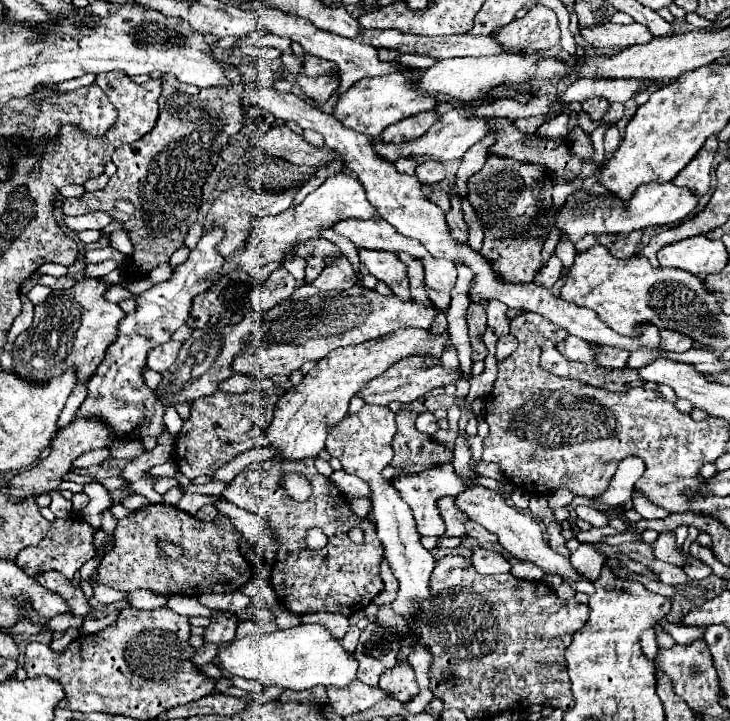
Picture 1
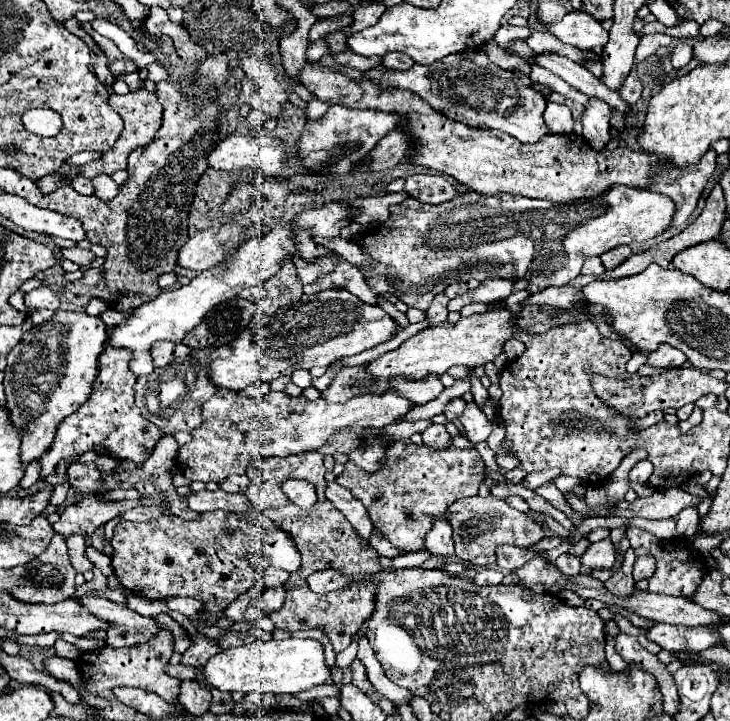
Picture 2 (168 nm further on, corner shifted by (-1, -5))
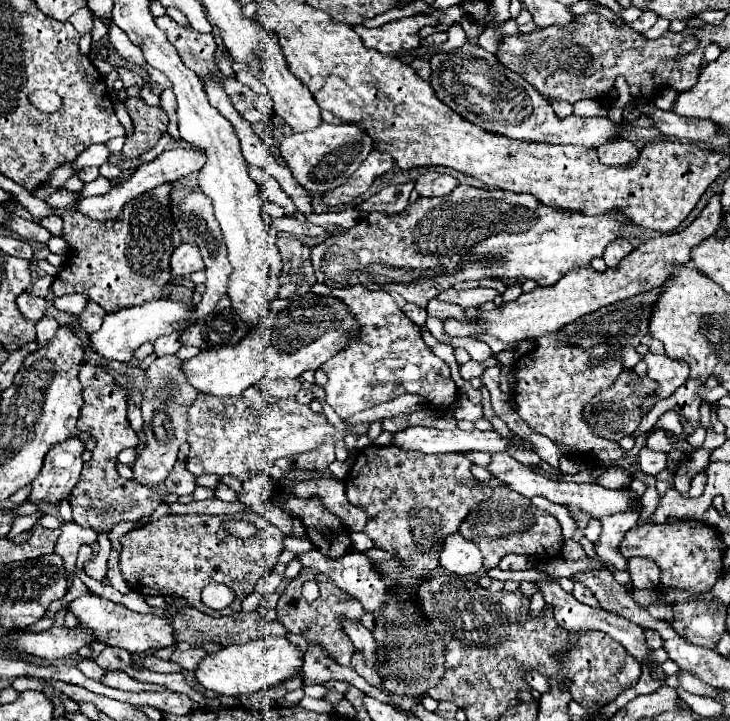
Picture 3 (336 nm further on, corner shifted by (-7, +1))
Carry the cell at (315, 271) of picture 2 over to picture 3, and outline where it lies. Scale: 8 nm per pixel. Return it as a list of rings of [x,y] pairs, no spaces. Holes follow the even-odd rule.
[[[457,185],[453,189],[453,193],[449,193],[445,199],[427,199],[427,197],[419,197],[417,201],[409,203],[405,211],[395,213],[395,215],[387,215],[387,213],[369,213],[367,217],[363,217],[355,227],[347,229],[345,235],[341,235],[341,239],[325,239],[317,245],[311,247],[311,261],[315,267],[315,277],[319,283],[331,285],[331,287],[343,287],[343,285],[353,285],[353,283],[363,283],[369,289],[381,289],[381,291],[397,291],[405,301],[415,303],[419,307],[425,307],[431,299],[435,299],[437,293],[453,287],[455,283],[461,281],[471,281],[471,279],[483,279],[483,277],[515,277],[515,279],[533,279],[539,287],[545,285],[553,285],[557,283],[557,279],[561,279],[567,271],[577,269],[577,267],[591,267],[591,261],[595,257],[603,257],[603,251],[609,243],[613,243],[619,233],[631,225],[629,219],[625,219],[623,211],[607,211],[603,215],[585,215],[581,211],[571,211],[571,209],[559,209],[559,207],[549,207],[543,205],[541,201],[533,199],[533,195],[529,193],[513,193],[513,191],[503,191],[503,189],[477,189],[477,187],[469,187],[469,185]]]

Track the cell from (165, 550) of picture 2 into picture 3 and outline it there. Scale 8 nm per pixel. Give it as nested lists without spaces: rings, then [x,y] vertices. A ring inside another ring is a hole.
[[[243,511],[235,517],[265,527],[261,527],[249,539],[235,539],[223,529],[223,521],[227,519],[227,515],[165,515],[159,521],[147,523],[139,529],[121,535],[121,575],[135,593],[183,597],[189,607],[195,607],[213,617],[233,615],[241,611],[243,597],[253,591],[253,585],[259,577],[267,575],[275,567],[277,557],[283,551],[285,533],[275,525],[267,523],[255,511]],[[213,581],[223,583],[235,591],[235,601],[223,611],[213,611],[201,601],[201,589]]]

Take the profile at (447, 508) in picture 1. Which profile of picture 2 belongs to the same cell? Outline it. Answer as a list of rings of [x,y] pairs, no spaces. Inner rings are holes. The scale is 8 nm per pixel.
[[[497,497],[461,499],[447,509],[447,521],[453,527],[455,555],[463,561],[473,563],[475,567],[485,567],[485,565],[495,563],[497,559],[495,549],[505,543],[519,545],[519,547],[533,547],[545,537],[543,525],[539,521],[513,509],[505,499],[497,499]]]

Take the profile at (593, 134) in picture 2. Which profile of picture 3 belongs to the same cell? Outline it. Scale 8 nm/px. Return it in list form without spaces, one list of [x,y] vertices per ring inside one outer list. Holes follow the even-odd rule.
[[[617,137],[617,139],[607,141],[601,147],[597,147],[597,155],[599,155],[599,161],[605,165],[625,165],[625,163],[631,163],[633,159],[637,159],[639,151],[629,139]]]

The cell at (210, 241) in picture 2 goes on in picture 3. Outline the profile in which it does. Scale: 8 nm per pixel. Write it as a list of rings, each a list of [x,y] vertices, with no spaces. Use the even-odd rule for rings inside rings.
[[[183,243],[171,255],[171,273],[173,275],[185,275],[185,273],[201,271],[201,269],[203,269],[203,257],[201,257],[201,251],[197,245]]]

